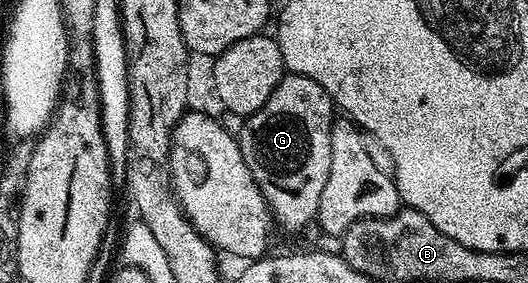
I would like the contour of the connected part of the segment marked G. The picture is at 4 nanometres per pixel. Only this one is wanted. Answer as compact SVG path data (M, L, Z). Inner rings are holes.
M286 72L275 87L271 99L259 107L259 111L249 114L240 122L241 134L236 134L237 146L241 148L241 163L247 167L250 177L255 179L257 190L265 196L274 222L285 229L301 229L317 215L319 195L327 184L327 171L331 171L331 127L335 116L333 101L315 83L298 73Z

